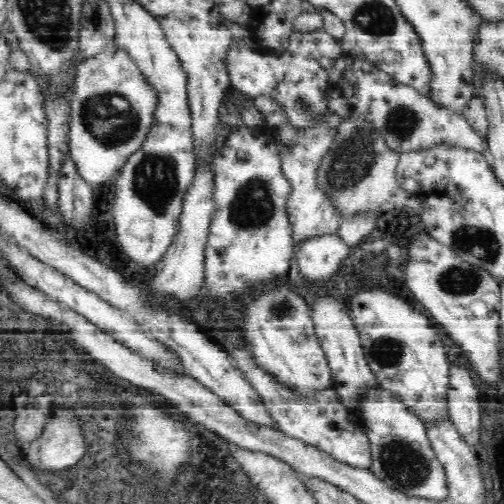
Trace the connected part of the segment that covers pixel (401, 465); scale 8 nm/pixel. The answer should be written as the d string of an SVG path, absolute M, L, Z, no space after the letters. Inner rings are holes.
M380 385L378 388L362 390L358 412L364 422L360 427L367 434L371 446L370 471L390 488L410 497L446 501L449 497L447 476L444 476L444 467L434 452L424 423L413 412L409 412L390 390L384 390Z

